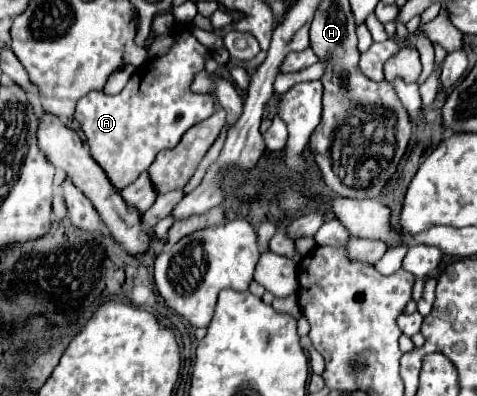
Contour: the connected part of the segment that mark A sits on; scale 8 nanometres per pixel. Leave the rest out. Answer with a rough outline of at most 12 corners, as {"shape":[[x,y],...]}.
{"shape":[[177,28],[75,118],[117,190],[215,112],[189,90],[211,50]]}

